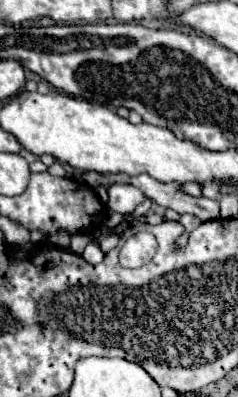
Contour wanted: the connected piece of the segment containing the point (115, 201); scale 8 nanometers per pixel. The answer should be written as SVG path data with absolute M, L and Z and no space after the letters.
M114 184L108 188L108 208L118 214L130 214L146 196L130 184Z

